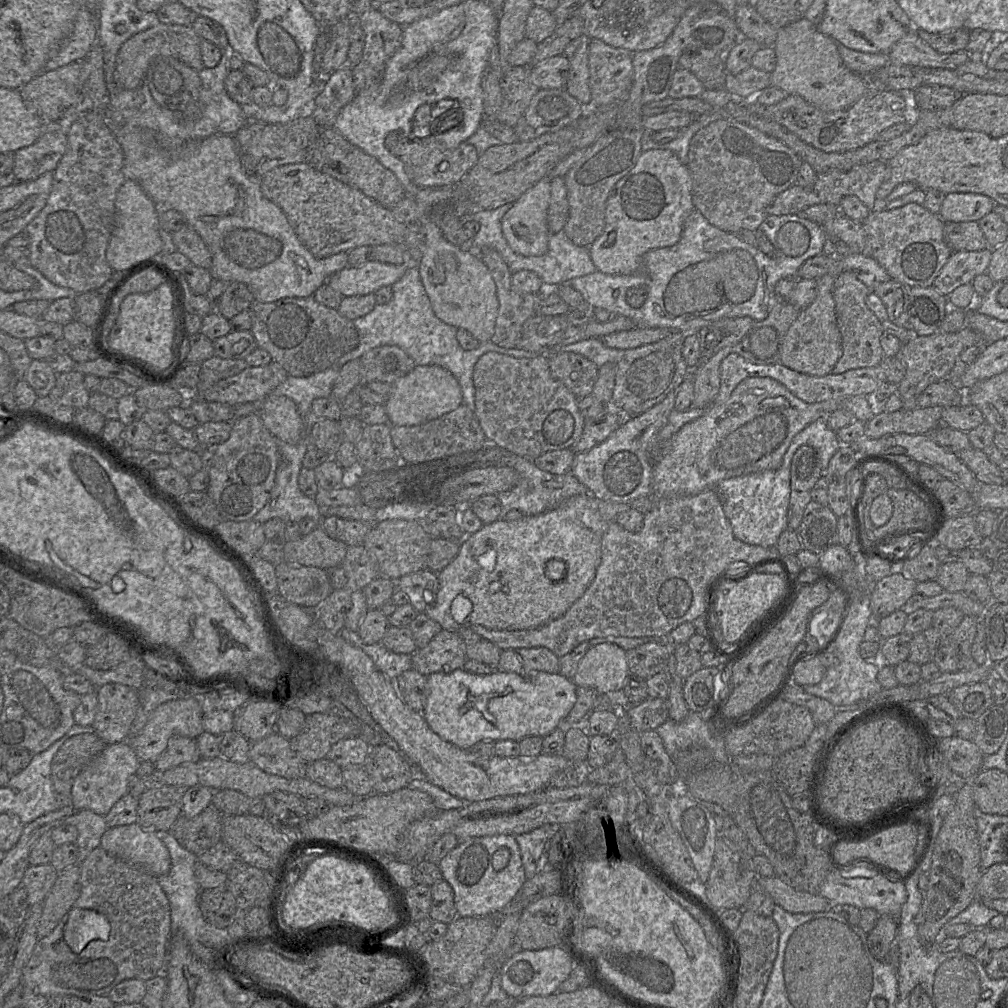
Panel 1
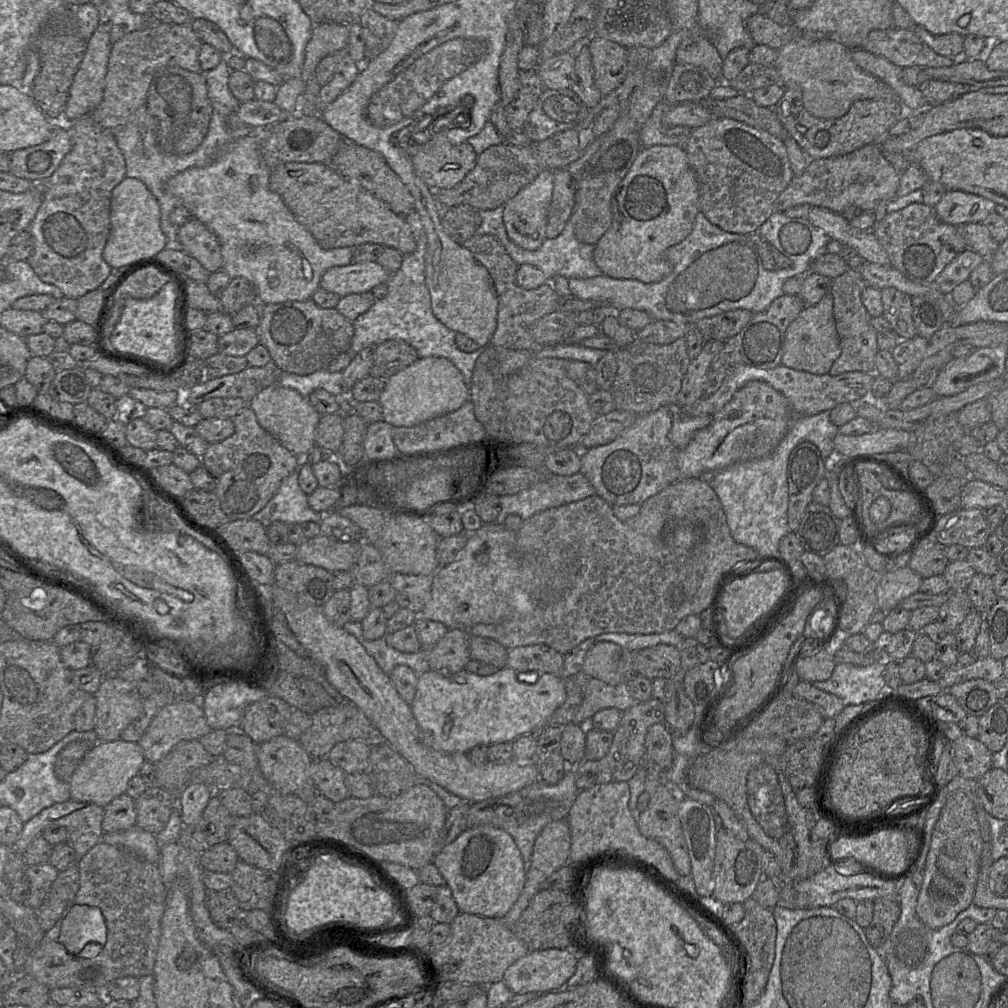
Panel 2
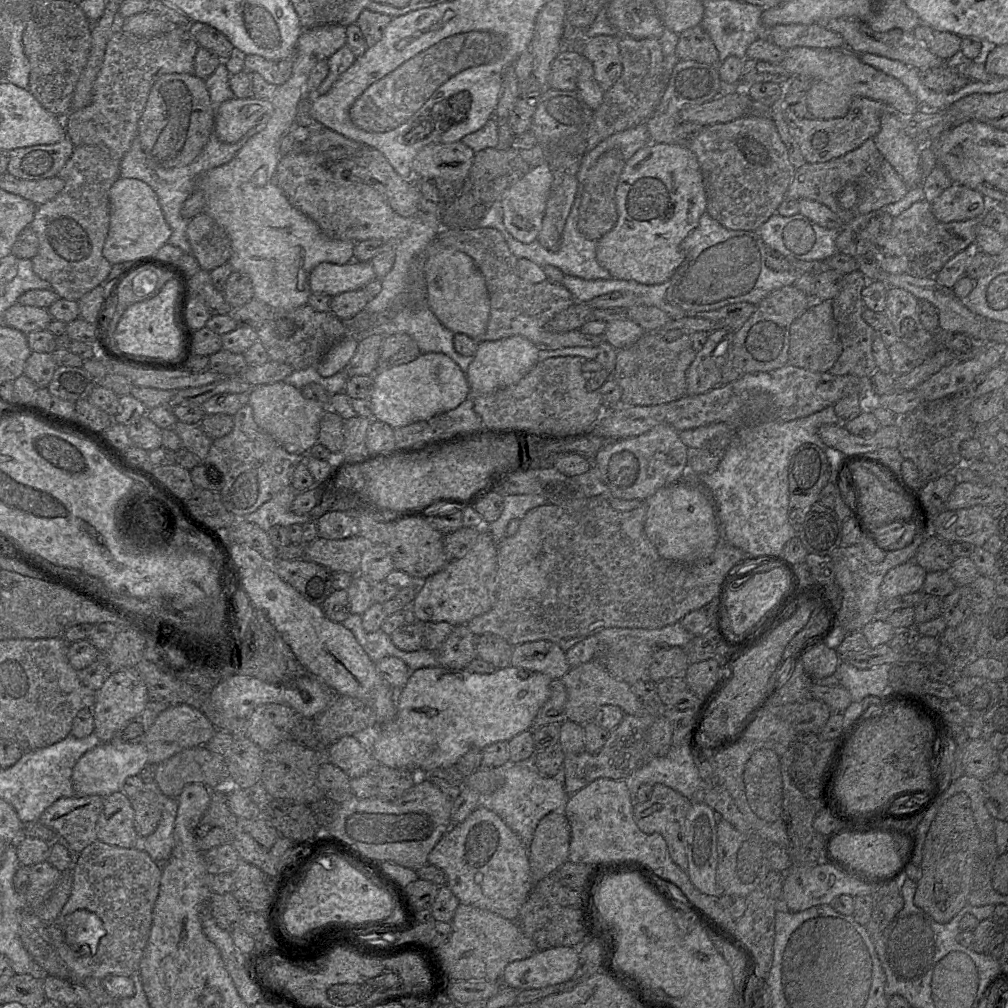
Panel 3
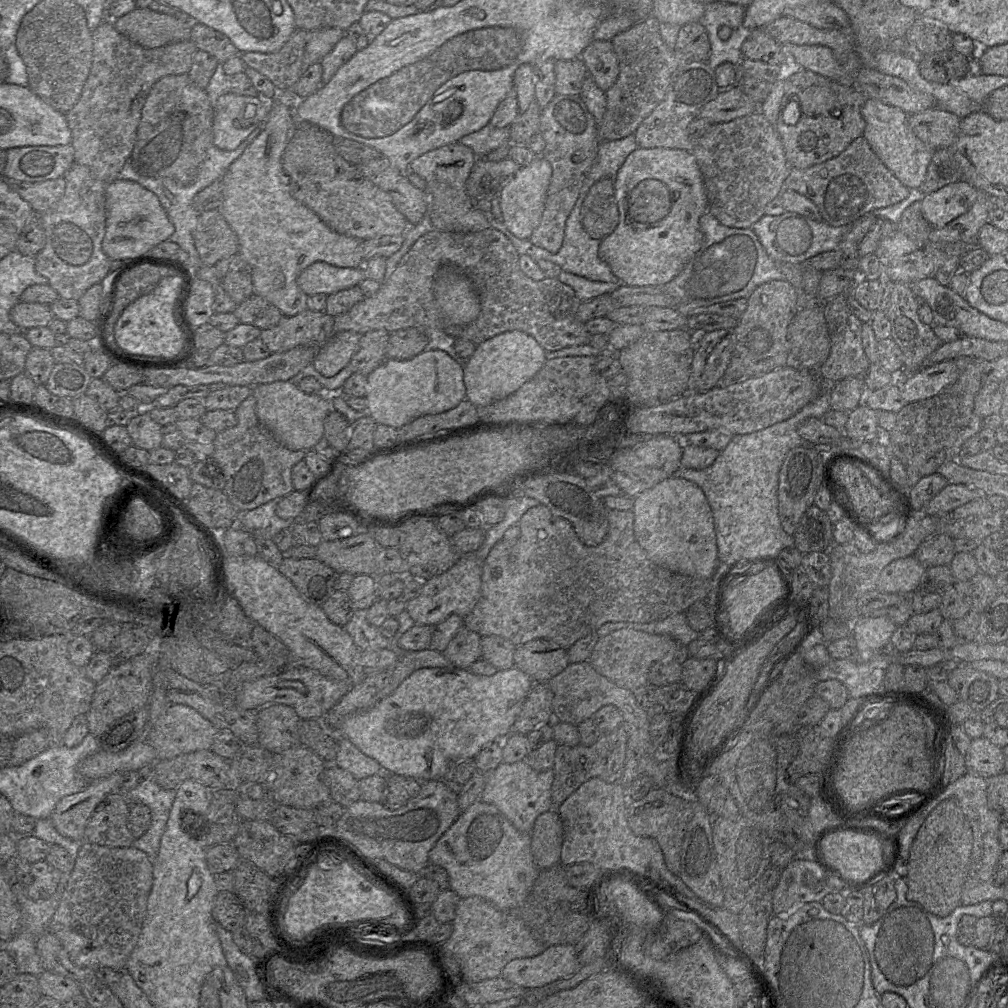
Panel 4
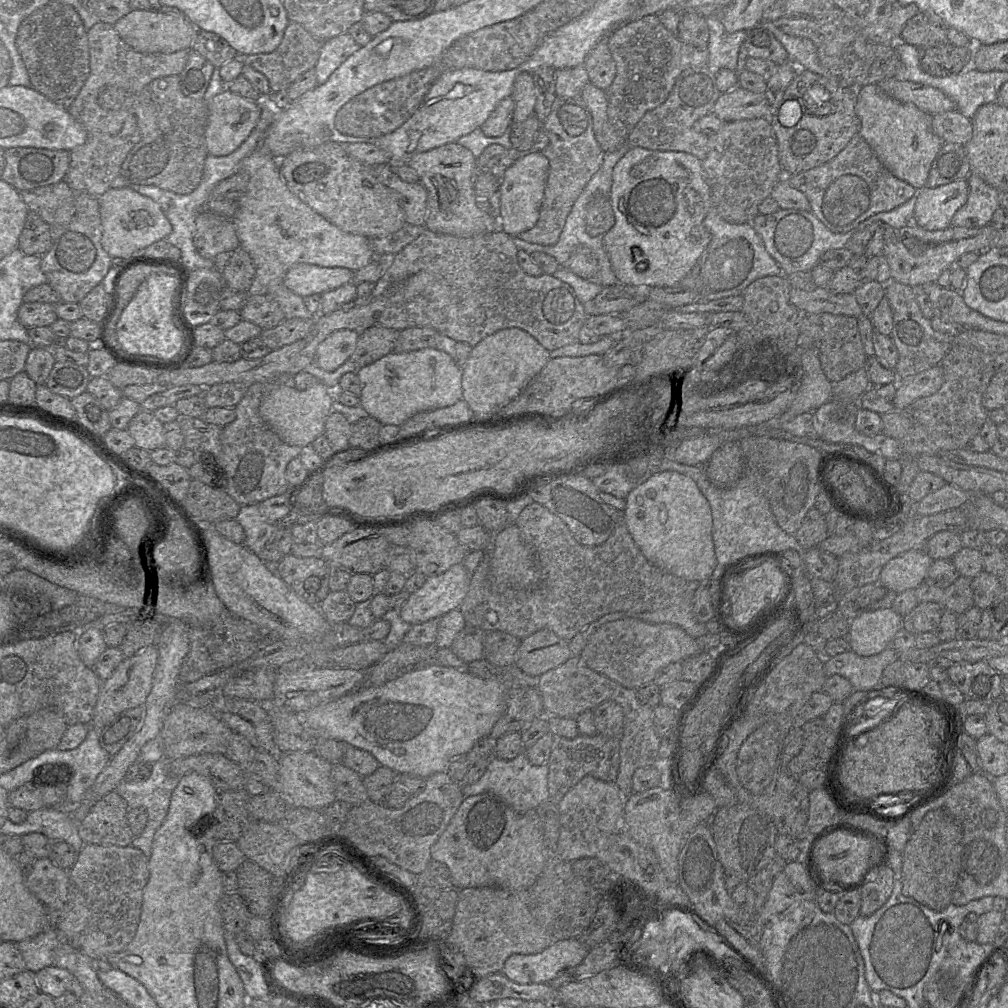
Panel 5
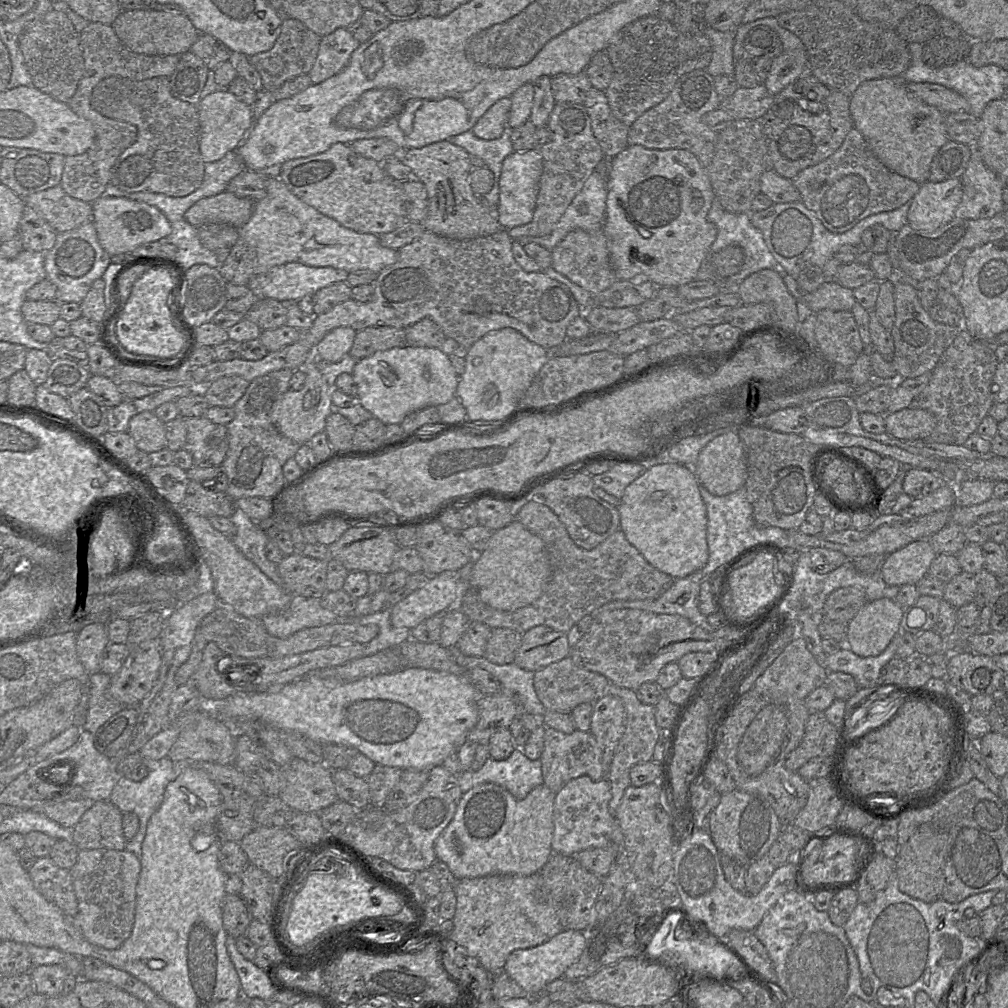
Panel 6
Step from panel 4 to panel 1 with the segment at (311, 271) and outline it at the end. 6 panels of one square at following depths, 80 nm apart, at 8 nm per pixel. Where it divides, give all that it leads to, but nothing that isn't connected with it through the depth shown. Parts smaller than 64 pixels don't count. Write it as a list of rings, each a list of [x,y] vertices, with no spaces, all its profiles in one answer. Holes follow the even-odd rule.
[[[371,260],[361,266],[347,266],[329,277],[328,283],[334,290],[345,296],[366,295],[375,293],[383,286],[391,286],[397,282],[405,273],[408,264],[389,264]]]

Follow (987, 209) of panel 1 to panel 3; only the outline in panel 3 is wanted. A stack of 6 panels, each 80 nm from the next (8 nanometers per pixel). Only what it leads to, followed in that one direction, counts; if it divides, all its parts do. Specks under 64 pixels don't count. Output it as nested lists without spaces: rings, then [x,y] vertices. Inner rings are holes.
[[[953,184],[930,204],[934,216],[942,223],[983,217],[990,208],[980,192],[961,184]]]

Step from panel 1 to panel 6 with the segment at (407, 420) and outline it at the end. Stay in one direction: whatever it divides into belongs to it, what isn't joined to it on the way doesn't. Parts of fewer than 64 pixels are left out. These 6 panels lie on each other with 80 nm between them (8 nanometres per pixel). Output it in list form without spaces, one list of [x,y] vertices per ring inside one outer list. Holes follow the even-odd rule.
[[[407,345],[377,351],[369,357],[358,360],[353,368],[352,376],[358,388],[357,402],[385,425],[400,424],[414,411],[448,403],[455,397],[459,382],[459,376],[448,355],[439,348]]]

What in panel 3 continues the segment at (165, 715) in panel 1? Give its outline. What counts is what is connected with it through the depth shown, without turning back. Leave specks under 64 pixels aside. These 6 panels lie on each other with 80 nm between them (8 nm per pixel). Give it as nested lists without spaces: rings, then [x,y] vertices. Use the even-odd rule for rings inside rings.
[[[189,704],[170,705],[157,716],[143,744],[148,751],[149,762],[158,765],[185,749],[205,746],[216,730],[198,707]]]

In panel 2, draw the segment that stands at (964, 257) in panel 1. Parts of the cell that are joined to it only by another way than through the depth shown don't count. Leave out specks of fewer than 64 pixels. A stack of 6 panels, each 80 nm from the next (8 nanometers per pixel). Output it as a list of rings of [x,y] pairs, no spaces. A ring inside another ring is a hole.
[[[965,249],[943,269],[936,278],[935,285],[945,295],[951,295],[954,288],[969,280],[971,272],[984,260],[981,255]]]

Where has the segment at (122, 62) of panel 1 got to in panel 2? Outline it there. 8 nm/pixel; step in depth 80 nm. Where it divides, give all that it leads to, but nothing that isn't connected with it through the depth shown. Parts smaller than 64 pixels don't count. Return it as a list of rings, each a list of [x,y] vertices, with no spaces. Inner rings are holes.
[[[155,22],[148,27],[130,32],[115,42],[110,53],[105,77],[104,97],[90,116],[104,129],[114,134],[141,106],[147,105],[148,90],[154,75],[166,66],[178,66],[201,73],[199,61],[201,40],[190,24]]]

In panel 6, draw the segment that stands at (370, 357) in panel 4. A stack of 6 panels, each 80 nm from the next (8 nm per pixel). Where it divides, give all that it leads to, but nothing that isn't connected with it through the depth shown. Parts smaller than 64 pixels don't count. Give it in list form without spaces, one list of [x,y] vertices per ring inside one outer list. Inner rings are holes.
[[[371,326],[356,332],[349,354],[357,360],[369,357],[377,351],[406,345],[403,328]]]

